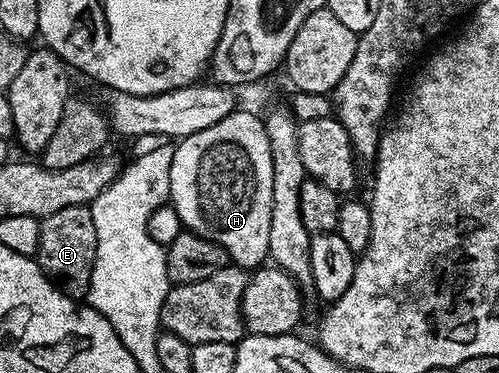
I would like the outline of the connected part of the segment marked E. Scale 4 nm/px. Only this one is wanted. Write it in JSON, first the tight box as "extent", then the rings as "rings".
{"extent":[34,206,96,297],"rings":[[[66,206],[66,210],[58,210],[58,214],[40,220],[40,237],[34,259],[44,275],[67,296],[87,297],[95,257],[96,231],[91,207]]]}

